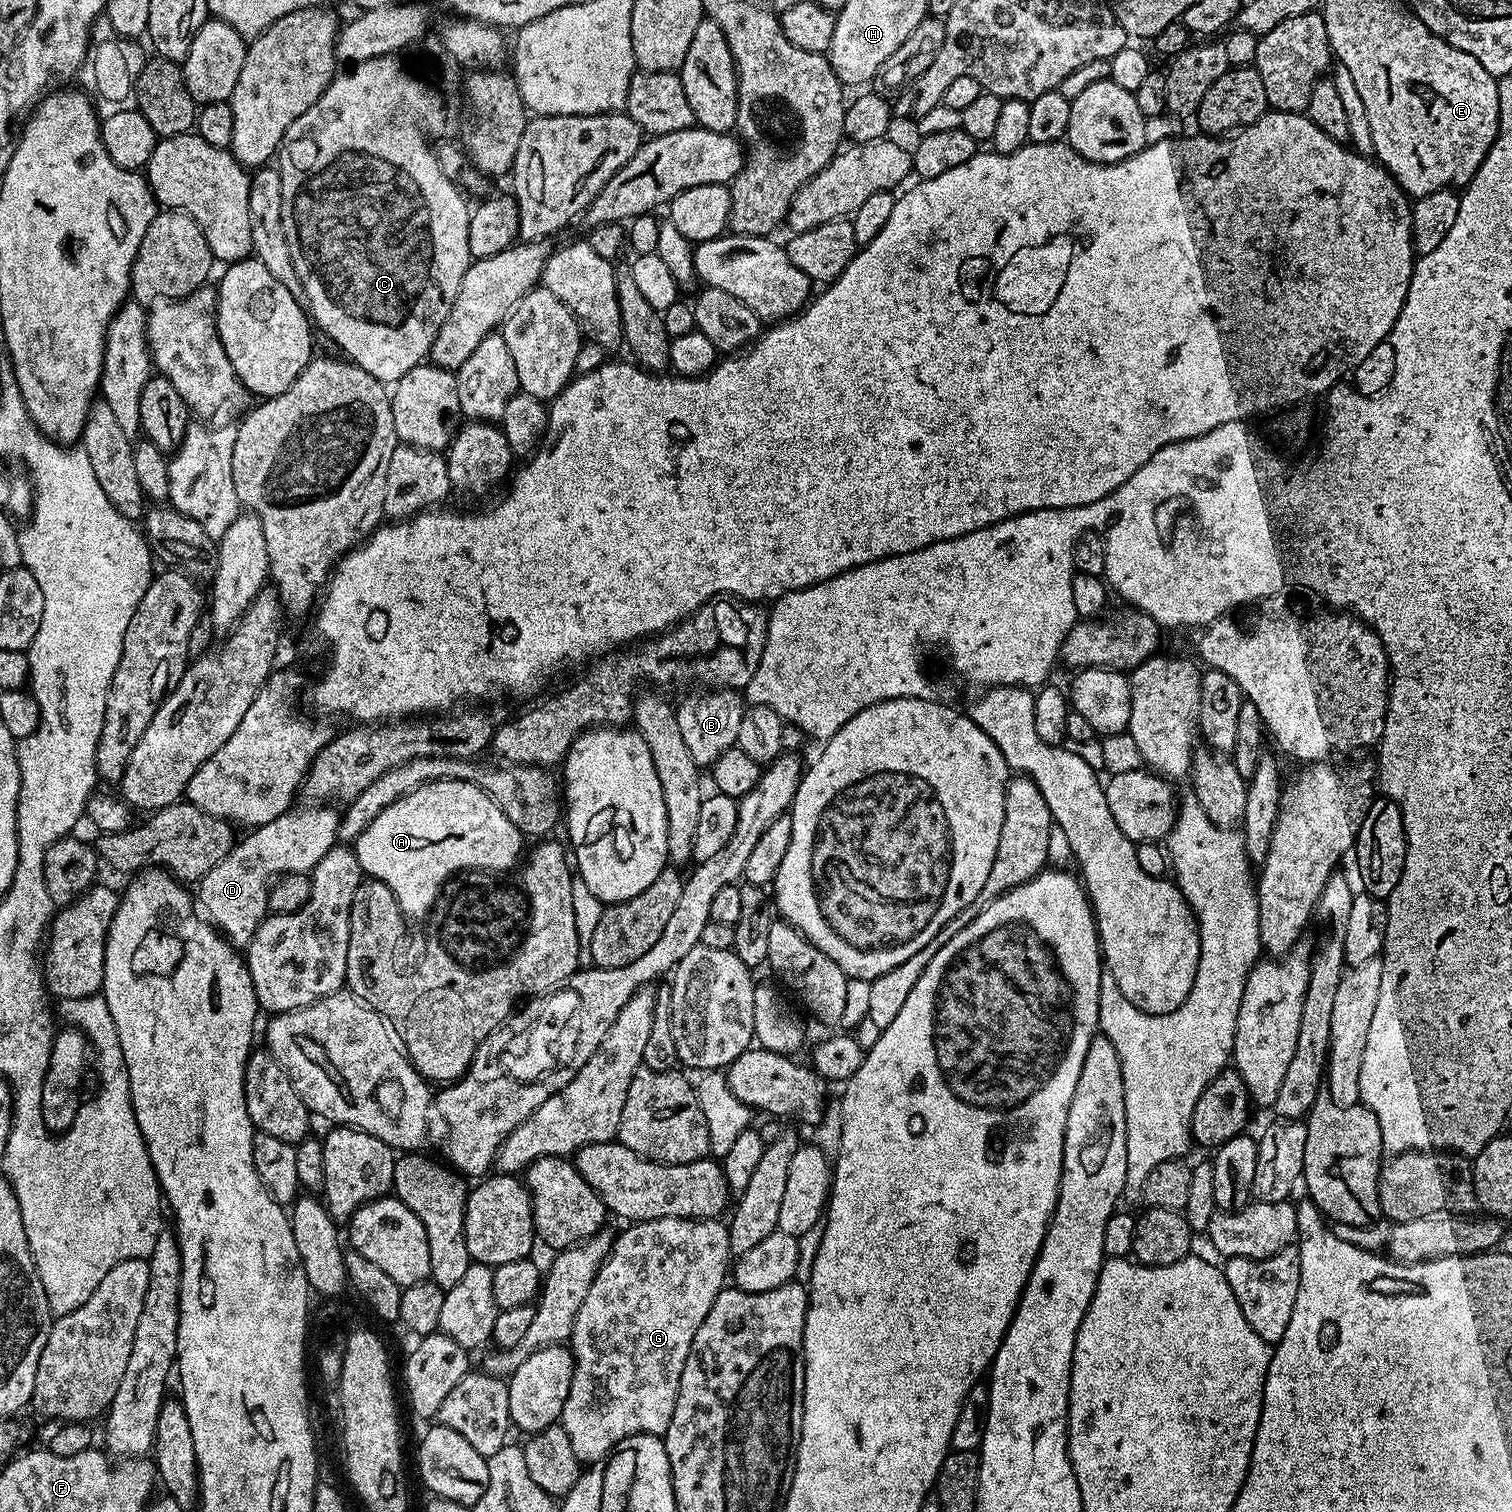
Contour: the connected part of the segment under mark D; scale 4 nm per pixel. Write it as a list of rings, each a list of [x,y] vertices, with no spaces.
[[[308,806],[289,811],[287,814],[274,818],[274,822],[266,822],[258,828],[251,829],[248,837],[241,839],[232,852],[218,866],[214,866],[198,882],[198,908],[213,928],[227,936],[236,946],[247,946],[254,938],[258,926],[265,916],[269,915],[268,893],[270,885],[277,878],[288,875],[289,872],[307,872],[312,869],[331,848],[337,847],[338,828],[340,826],[339,811],[332,806]]]

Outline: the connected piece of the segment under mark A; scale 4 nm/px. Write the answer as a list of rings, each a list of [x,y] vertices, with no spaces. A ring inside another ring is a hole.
[[[435,780],[429,784],[418,786],[413,792],[406,794],[398,802],[386,806],[386,810],[382,810],[382,814],[378,814],[378,818],[374,818],[374,822],[370,822],[370,826],[366,826],[366,830],[362,830],[362,834],[354,842],[354,851],[360,863],[361,873],[373,880],[381,880],[392,891],[392,897],[398,902],[400,909],[404,911],[405,917],[413,918],[412,916],[427,917],[431,913],[436,906],[436,901],[439,899],[444,885],[455,874],[460,874],[467,870],[498,872],[498,870],[506,868],[513,867],[512,869],[515,869],[522,853],[525,851],[524,843],[526,843],[524,833],[518,830],[518,826],[514,826],[514,822],[510,822],[510,818],[506,818],[506,814],[502,814],[502,810],[498,810],[496,803],[478,785],[471,784],[465,780]]]

